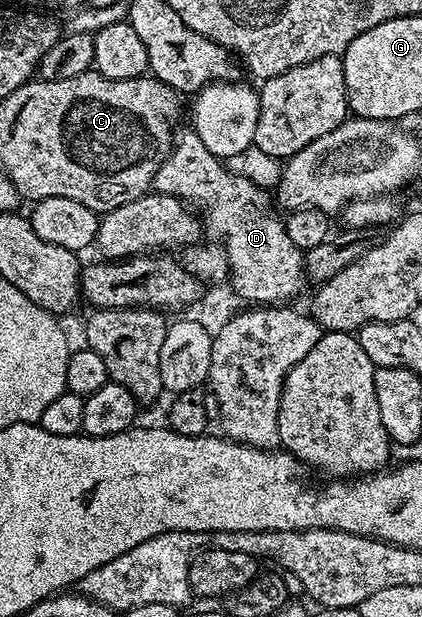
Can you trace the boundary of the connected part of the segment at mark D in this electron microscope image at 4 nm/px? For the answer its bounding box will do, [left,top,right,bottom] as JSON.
[154,130,305,306]

